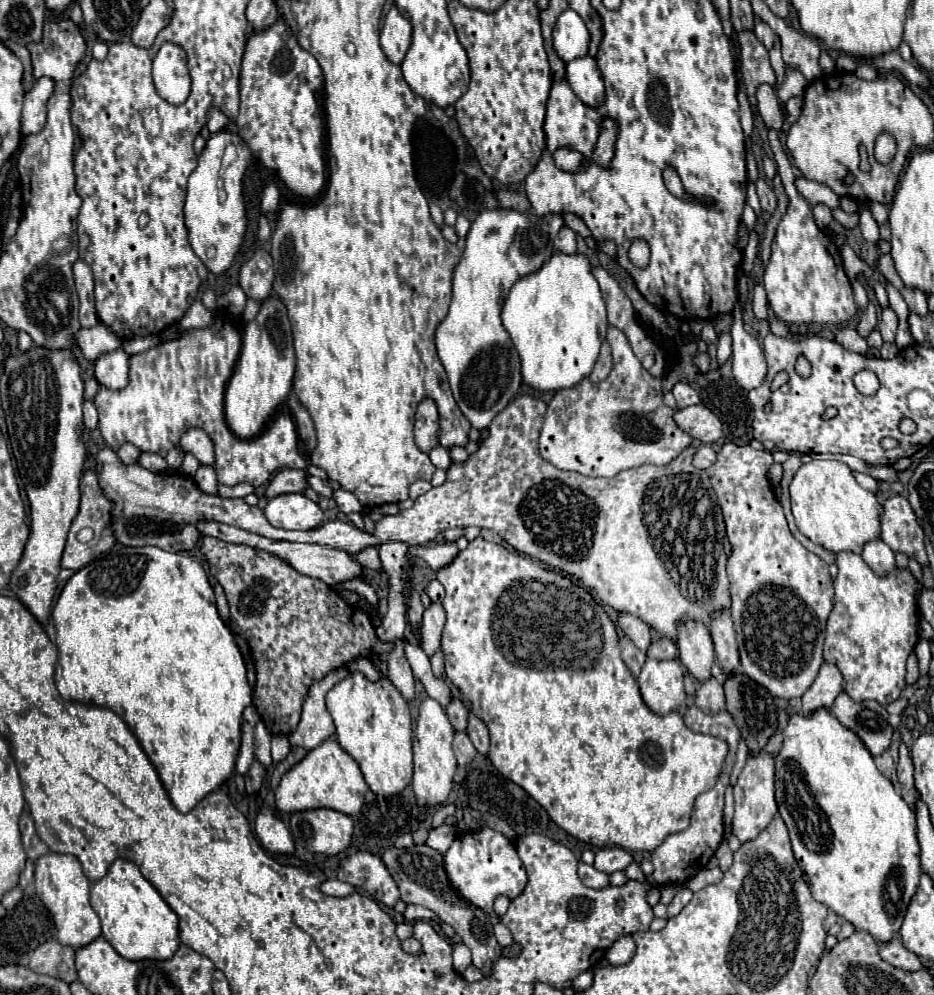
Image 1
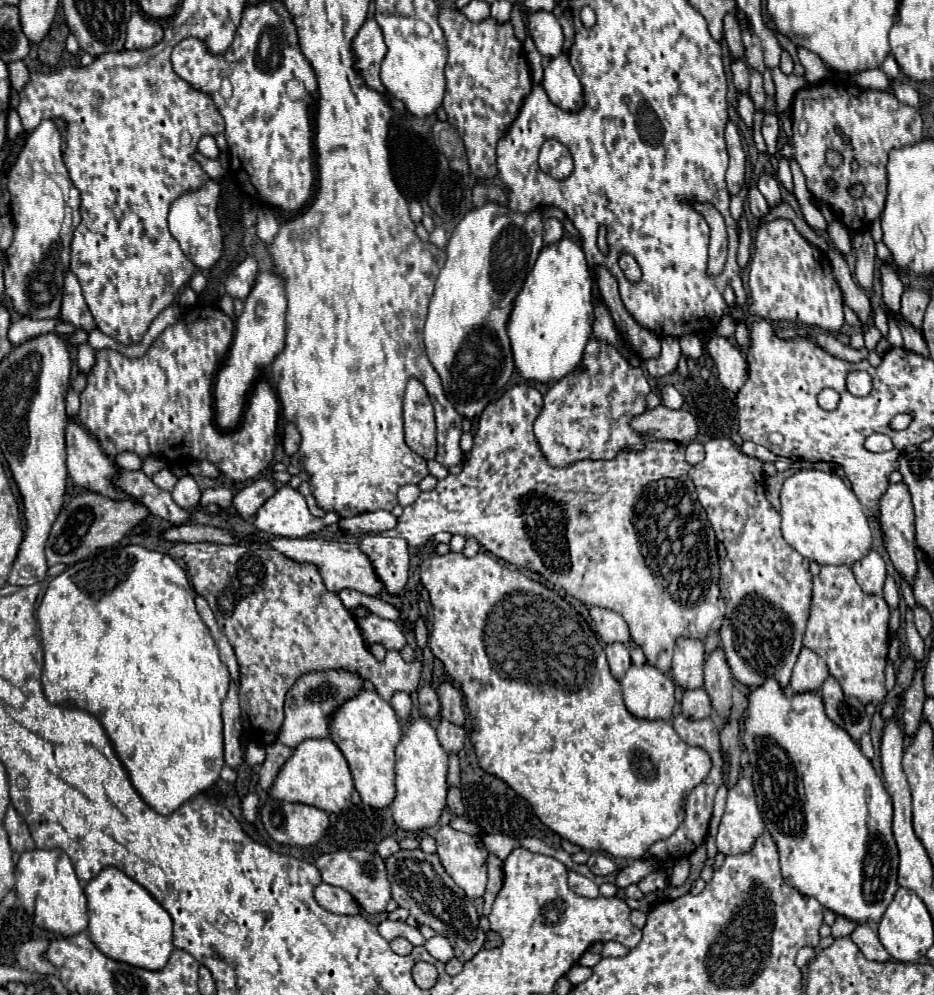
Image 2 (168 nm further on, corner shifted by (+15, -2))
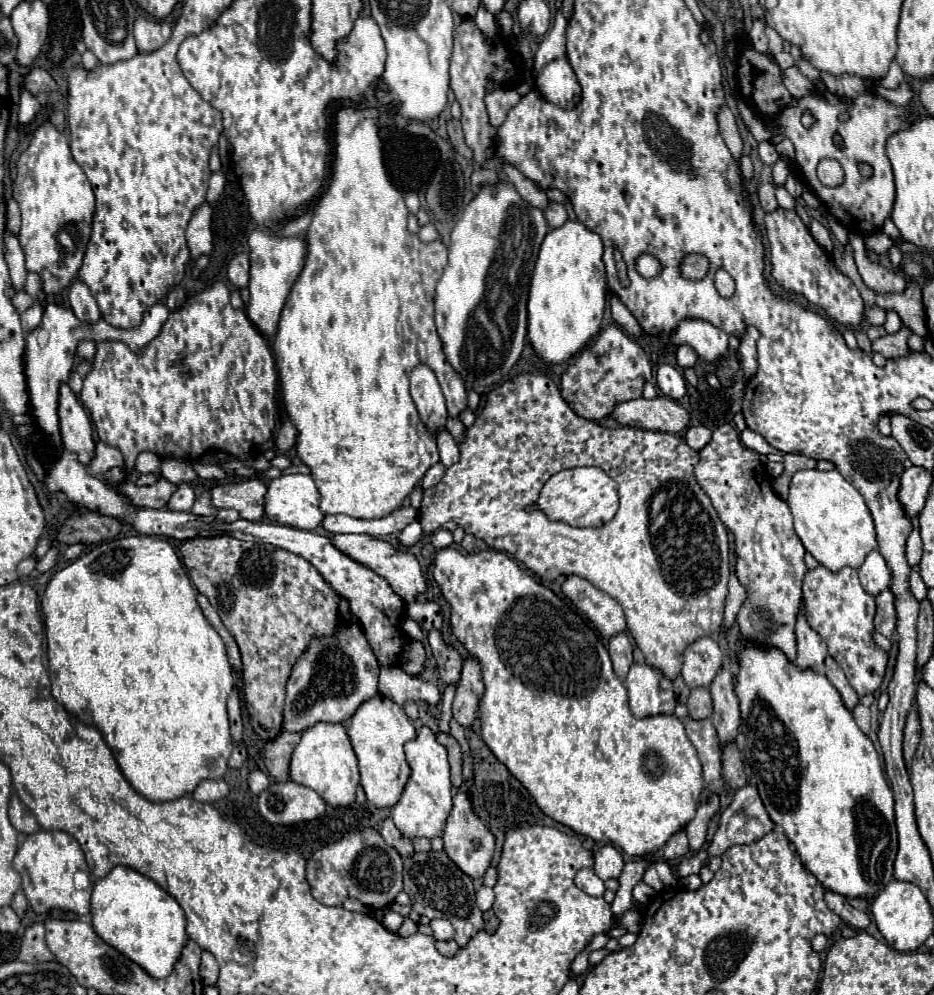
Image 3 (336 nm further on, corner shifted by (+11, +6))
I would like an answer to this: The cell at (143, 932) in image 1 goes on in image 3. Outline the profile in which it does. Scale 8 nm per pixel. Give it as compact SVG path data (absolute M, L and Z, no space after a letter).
M116 866L106 878L94 884L90 914L96 934L142 966L152 978L166 978L188 942L186 914L180 904L154 880L128 866Z

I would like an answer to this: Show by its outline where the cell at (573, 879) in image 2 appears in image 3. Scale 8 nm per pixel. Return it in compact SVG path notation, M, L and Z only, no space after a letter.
M582 868L578 874L576 874L576 886L580 890L584 890L586 894L590 896L602 896L604 894L604 882L594 874L594 870L590 868Z

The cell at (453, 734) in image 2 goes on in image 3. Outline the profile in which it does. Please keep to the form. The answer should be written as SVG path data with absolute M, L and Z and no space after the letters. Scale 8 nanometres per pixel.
M466 656L454 698L454 718L462 726L470 726L474 722L482 694L484 694L482 666L474 656Z

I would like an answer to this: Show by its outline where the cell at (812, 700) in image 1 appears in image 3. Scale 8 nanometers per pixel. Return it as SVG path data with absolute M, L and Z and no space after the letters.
M804 602L800 604L798 618L796 618L796 644L798 644L796 664L800 668L822 668L824 656L828 656L828 648L820 638L820 634L810 628L806 620Z

